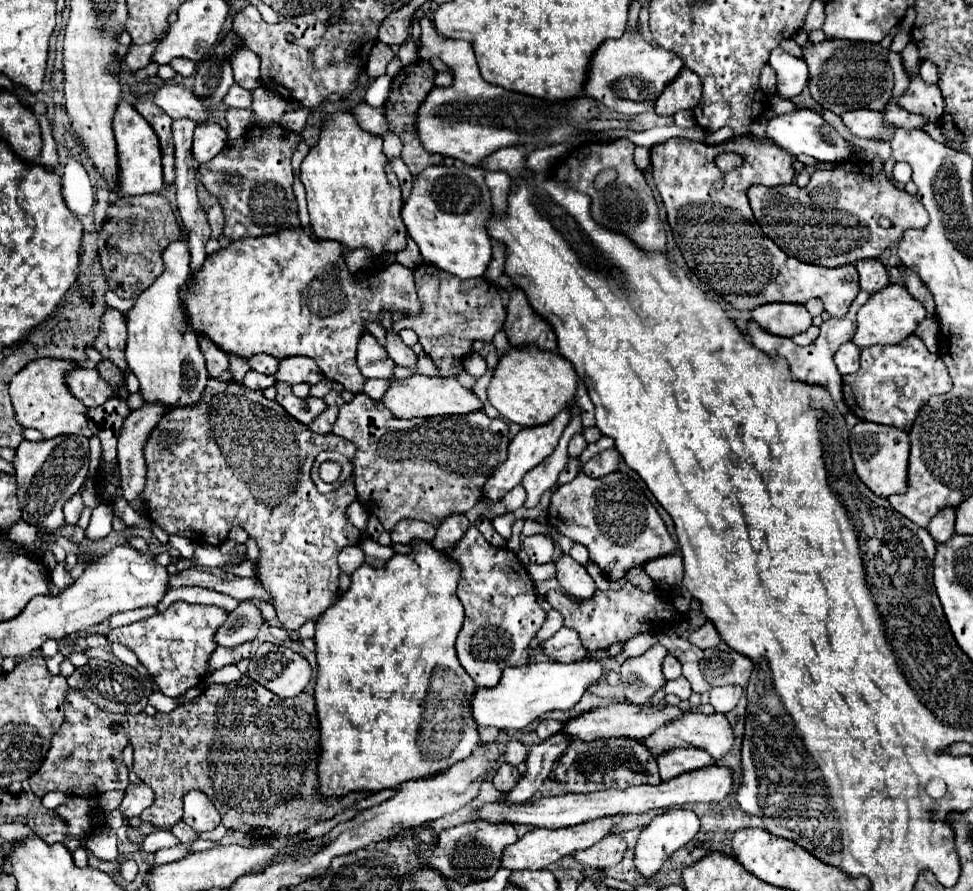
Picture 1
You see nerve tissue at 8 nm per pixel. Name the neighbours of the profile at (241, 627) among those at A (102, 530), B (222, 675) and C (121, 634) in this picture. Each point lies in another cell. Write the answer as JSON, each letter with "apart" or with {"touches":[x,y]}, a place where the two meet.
{"A":"apart","B":"apart","C":{"touches":[216,631]}}

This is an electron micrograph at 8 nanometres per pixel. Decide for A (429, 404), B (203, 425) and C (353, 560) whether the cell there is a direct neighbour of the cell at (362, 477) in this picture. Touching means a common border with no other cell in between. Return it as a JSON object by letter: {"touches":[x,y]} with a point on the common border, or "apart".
{"A":{"touches":[448,414]},"B":{"touches":[349,441]},"C":"apart"}

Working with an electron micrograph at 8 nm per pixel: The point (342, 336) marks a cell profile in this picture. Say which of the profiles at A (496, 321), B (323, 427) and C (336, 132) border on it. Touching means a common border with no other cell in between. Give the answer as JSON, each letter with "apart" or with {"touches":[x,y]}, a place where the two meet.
{"A":{"touches":[418,298]},"B":"apart","C":{"touches":[328,239]}}

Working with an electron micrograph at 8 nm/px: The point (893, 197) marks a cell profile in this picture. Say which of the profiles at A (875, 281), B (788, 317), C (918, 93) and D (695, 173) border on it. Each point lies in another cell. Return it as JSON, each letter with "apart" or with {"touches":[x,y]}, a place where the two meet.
{"A":{"touches":[866,259]},"B":"apart","C":"apart","D":{"touches":[773,241]}}

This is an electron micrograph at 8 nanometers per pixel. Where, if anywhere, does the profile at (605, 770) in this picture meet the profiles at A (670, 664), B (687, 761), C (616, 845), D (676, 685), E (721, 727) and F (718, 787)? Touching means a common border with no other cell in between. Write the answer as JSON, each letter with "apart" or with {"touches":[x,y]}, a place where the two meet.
{"A":"apart","B":{"touches":[658,769]},"C":"apart","D":"apart","E":{"touches":[648,748]},"F":{"touches":[614,788]}}

